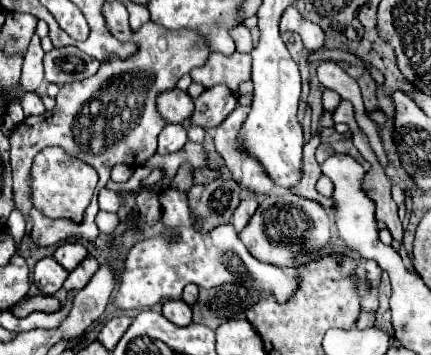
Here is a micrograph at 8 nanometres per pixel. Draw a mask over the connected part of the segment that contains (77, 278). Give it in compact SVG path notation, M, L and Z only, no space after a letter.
M88 256L78 268L74 268L72 272L70 272L70 276L68 276L68 280L64 282L64 288L70 292L76 292L76 290L82 290L88 282L90 282L90 278L96 274L96 270L100 268L100 264L98 264L98 260L94 258L94 256Z

